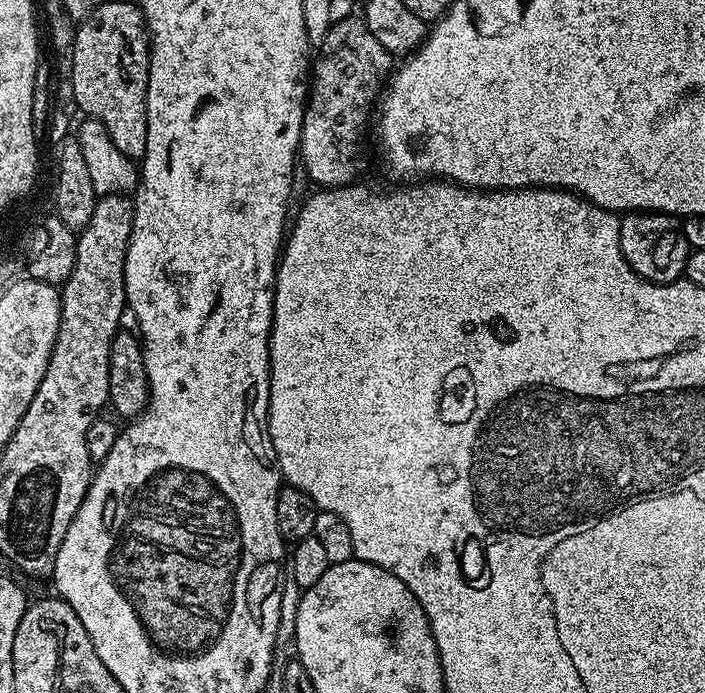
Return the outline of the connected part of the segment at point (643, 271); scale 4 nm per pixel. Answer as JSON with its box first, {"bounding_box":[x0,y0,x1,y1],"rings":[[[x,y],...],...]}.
{"bounding_box":[620,212,689,284],"rings":[[[629,212],[620,216],[620,249],[626,262],[643,280],[672,284],[684,275],[689,244],[681,221],[664,212]]]}

